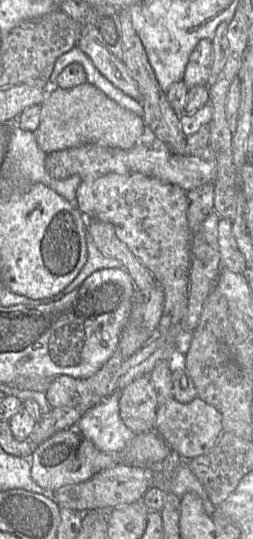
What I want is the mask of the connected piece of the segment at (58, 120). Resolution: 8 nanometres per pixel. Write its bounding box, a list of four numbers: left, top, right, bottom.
[35,82,144,154]

